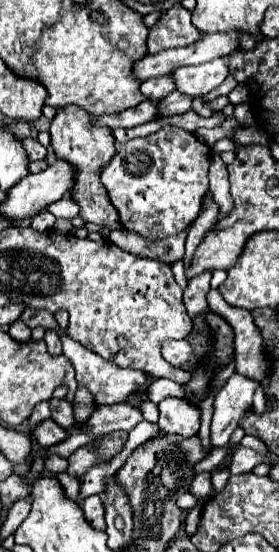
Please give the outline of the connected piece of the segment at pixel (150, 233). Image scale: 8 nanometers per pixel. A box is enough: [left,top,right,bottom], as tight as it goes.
[100,126,210,240]

